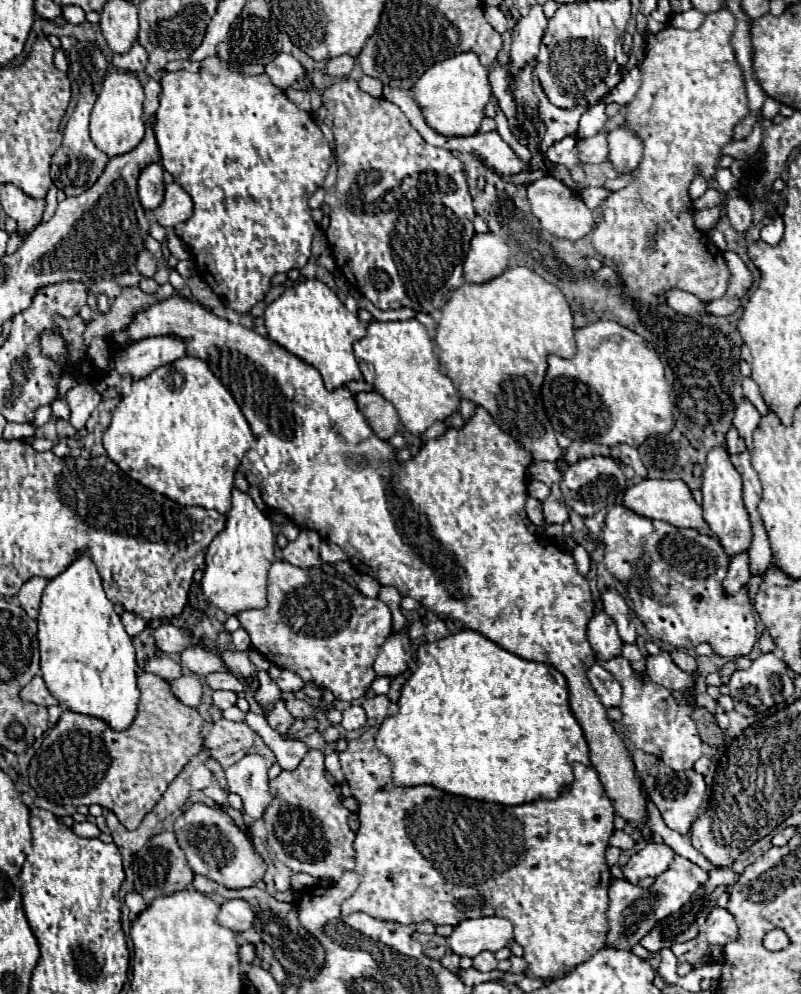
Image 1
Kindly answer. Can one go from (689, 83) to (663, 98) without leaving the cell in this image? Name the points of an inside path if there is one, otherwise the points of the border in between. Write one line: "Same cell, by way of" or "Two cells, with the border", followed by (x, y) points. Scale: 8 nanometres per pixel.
Same cell, by way of (676, 102)

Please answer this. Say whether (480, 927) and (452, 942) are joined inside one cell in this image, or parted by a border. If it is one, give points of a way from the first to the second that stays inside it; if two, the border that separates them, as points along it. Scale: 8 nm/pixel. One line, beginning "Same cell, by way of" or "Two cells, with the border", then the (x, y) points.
Same cell, by way of (466, 934)

